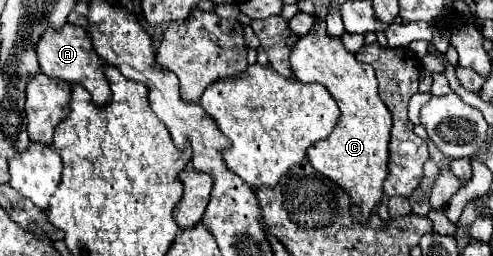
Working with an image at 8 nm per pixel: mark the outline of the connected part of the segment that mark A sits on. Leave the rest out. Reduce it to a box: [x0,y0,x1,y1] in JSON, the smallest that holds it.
[37,23,111,105]

